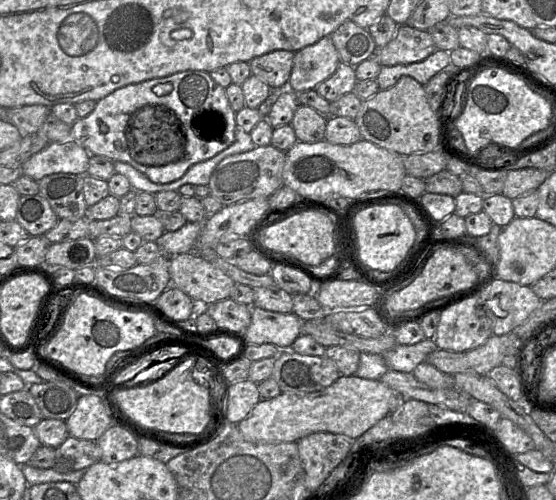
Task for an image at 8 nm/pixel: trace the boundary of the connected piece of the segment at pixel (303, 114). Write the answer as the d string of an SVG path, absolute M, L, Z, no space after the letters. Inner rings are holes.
M299 105L291 121L297 140L304 143L324 140L327 119L327 116L320 114L315 109Z

